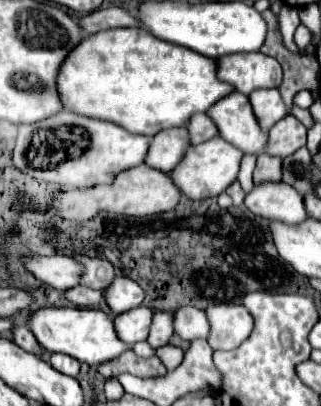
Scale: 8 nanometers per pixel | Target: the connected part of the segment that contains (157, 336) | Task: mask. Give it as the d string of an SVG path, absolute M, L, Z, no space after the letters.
M155 311L153 313L153 323L151 323L151 331L147 337L147 343L151 347L161 347L167 345L171 341L173 335L173 323L171 323L171 313L165 311Z

